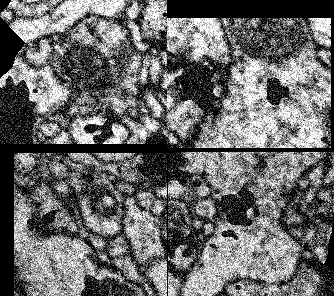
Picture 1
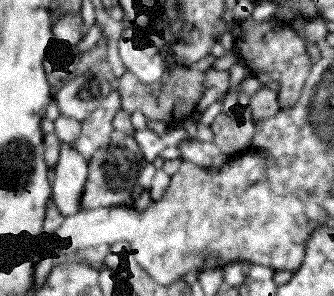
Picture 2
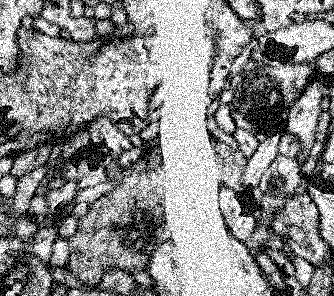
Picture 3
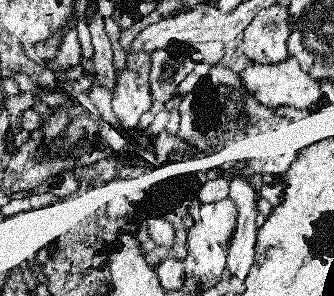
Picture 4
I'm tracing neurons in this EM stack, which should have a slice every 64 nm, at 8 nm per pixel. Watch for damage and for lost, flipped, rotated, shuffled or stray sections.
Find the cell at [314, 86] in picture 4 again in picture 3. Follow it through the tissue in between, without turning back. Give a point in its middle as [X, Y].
[303, 41]

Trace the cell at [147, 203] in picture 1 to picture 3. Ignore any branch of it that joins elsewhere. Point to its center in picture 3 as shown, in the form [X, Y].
[247, 143]

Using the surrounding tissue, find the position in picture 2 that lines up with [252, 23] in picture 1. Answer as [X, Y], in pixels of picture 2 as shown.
[325, 98]

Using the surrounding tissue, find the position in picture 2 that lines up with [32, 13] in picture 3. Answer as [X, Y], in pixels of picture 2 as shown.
[278, 285]

